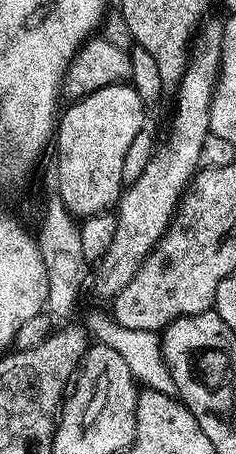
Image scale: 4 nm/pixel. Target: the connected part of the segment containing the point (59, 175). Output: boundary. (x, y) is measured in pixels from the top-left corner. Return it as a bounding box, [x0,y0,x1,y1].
[53,83,145,217]

